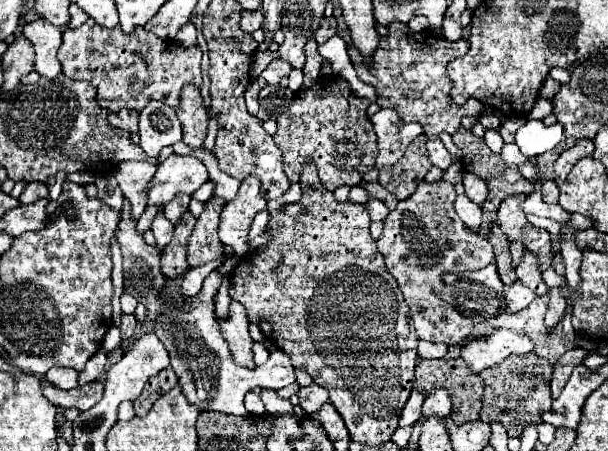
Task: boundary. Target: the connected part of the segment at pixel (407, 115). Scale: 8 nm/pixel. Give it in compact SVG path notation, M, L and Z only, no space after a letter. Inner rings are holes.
M401 21L389 23L387 29L389 29L387 37L379 39L379 47L375 49L371 57L371 67L369 63L365 63L365 59L357 53L353 45L347 47L347 53L351 57L353 67L357 69L359 79L375 87L379 107L397 109L404 123L414 121L421 123L429 139L439 137L441 131L447 131L449 135L453 135L461 125L463 113L473 117L479 115L481 103L477 99L469 99L465 105L455 105L449 99L449 89L453 87L453 83L447 77L445 67L449 61L463 57L469 51L467 39L443 41L433 31L415 33L409 29L407 23L401 23Z

